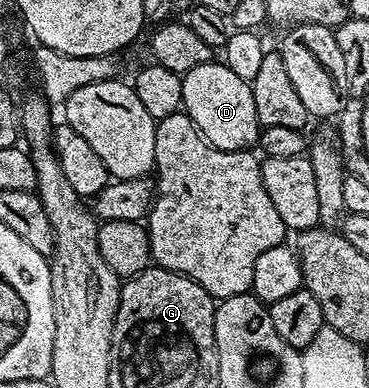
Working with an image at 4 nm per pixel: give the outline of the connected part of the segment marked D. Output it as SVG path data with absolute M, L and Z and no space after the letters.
M209 61L182 74L182 109L196 123L202 138L220 151L250 151L259 144L260 126L250 82L240 79L225 63Z

